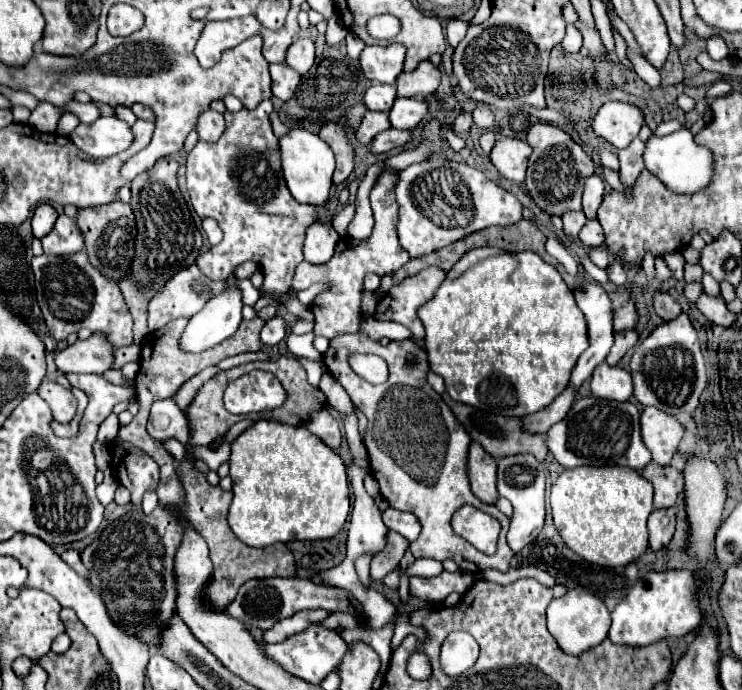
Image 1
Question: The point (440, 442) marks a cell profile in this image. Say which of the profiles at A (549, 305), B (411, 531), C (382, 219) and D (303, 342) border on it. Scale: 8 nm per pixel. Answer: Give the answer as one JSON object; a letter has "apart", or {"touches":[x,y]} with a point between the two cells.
{"A":{"touches":[427,357]},"B":{"touches":[412,514]},"C":{"touches":[344,333]},"D":{"touches":[324,363]}}

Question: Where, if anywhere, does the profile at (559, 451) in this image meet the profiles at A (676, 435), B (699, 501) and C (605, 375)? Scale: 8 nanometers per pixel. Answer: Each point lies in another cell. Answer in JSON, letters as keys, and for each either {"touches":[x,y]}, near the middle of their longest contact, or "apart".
{"A":{"touches":[642,438]},"B":"apart","C":{"touches":[610,399]}}

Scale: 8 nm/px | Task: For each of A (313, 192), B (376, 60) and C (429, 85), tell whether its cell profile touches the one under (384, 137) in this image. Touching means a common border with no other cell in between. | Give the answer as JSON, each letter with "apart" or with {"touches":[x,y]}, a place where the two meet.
{"A":"apart","B":"apart","C":"apart"}

